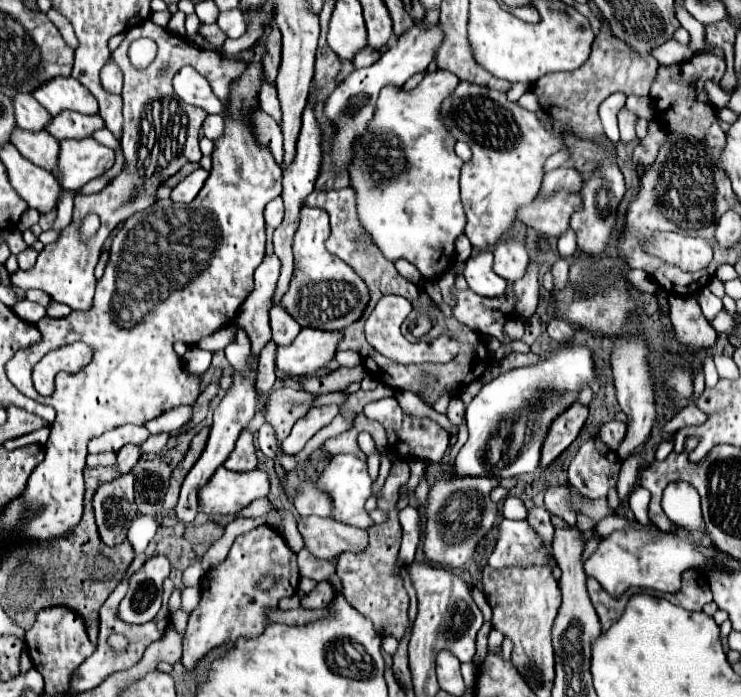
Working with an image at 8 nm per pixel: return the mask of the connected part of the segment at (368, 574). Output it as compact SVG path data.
M396 461L392 463L392 469L386 479L386 491L380 491L377 496L377 507L388 513L386 523L372 525L366 529L368 533L368 547L360 553L342 553L338 559L338 577L344 587L344 597L346 601L364 617L368 617L374 623L374 629L378 635L386 637L396 637L398 641L406 635L410 627L410 617L408 617L408 607L410 607L410 597L408 591L404 589L404 579L402 579L402 569L394 573L394 567L398 563L398 551L400 551L400 541L402 541L402 527L398 519L398 493L400 489L408 483L410 479L410 467L408 463Z

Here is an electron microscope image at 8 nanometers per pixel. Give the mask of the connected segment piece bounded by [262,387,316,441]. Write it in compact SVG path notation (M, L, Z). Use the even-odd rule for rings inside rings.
M290 387L272 391L272 395L266 397L266 401L262 403L262 413L266 423L270 423L278 435L278 441L286 439L286 435L290 433L292 425L308 413L310 403L316 397L306 393L306 391L296 391Z

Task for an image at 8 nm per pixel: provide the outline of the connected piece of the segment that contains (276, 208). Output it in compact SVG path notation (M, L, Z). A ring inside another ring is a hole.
M276 197L272 199L266 209L264 209L264 217L266 217L266 225L270 227L278 227L282 217L284 217L284 203L282 203L282 197Z

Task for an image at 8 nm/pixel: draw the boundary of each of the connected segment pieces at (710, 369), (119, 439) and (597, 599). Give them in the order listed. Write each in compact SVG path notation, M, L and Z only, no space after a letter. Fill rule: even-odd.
M712 357L704 359L704 375L706 375L706 387L714 387L718 381L718 371L716 371Z
M122 425L116 427L114 431L102 433L100 437L90 439L88 443L88 453L100 453L100 451L118 451L124 445L140 445L144 439L148 439L148 431L138 425Z
M588 577L586 581L587 591L590 593L590 599L594 603L594 609L602 621L602 629L606 631L624 611L626 605L626 593L618 599L610 597L610 593L606 593L600 583L596 579Z

